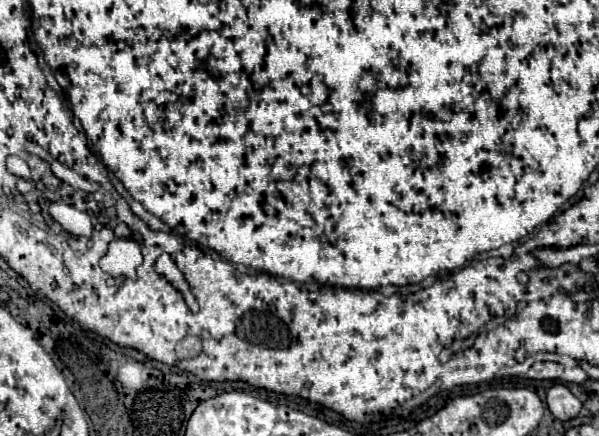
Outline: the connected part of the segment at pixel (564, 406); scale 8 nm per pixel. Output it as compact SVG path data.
M554 384L546 394L546 404L554 418L558 420L572 420L578 416L582 402L562 384Z

